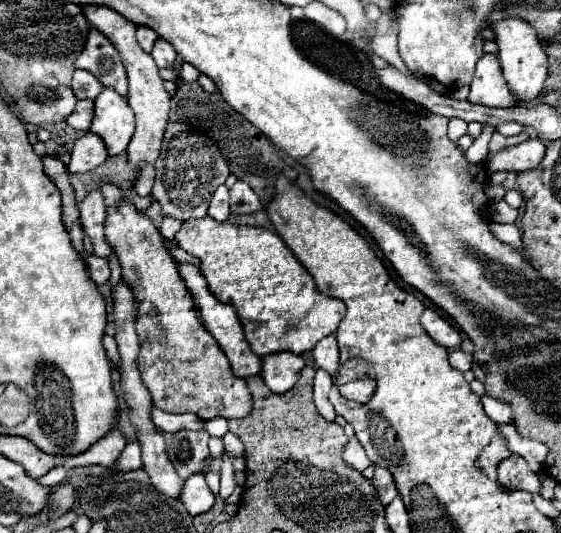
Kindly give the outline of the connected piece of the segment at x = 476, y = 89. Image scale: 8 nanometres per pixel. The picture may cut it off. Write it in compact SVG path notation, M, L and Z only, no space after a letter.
M484 53L476 65L476 75L470 83L468 101L480 103L486 107L518 107L524 105L516 95L508 91L504 81L500 61L496 53Z

